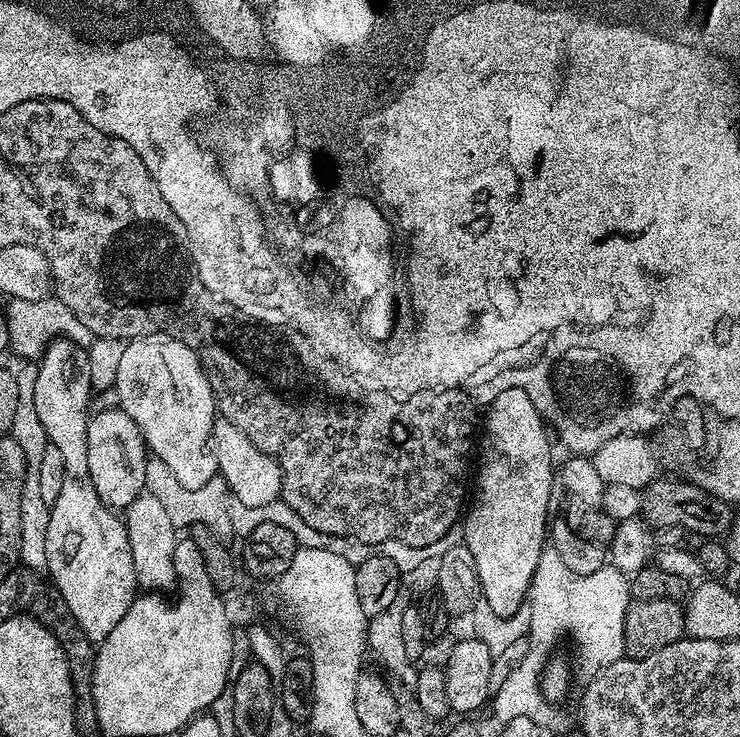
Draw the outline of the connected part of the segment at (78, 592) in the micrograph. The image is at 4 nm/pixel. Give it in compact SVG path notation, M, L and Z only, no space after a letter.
M80 448L62 450L62 462L66 465L62 490L58 494L58 502L54 502L47 509L46 572L62 594L62 598L66 598L66 606L70 606L70 614L74 614L78 626L86 630L86 638L99 642L106 638L106 634L110 634L110 630L114 630L114 626L129 619L128 611L132 608L132 599L135 598L136 592L138 593L132 547L123 519L104 504L102 498L98 498L98 490L94 490L88 456L80 456Z

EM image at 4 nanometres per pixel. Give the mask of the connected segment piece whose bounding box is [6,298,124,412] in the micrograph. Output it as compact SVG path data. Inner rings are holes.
M59 298L46 300L9 299L7 303L8 342L13 353L16 351L18 355L35 361L53 338L74 342L79 348L87 350L92 386L93 389L99 390L92 397L91 407L96 412L117 407L116 390L113 385L116 382L118 362L122 359L122 350L124 349L124 344L121 341L94 339L92 332L86 330L86 325L83 322L78 322L78 318L74 318L74 314ZM100 388L104 389L100 392Z

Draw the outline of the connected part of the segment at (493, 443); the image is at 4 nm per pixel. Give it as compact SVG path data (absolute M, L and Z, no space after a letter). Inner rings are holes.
M507 388L502 390L502 394L492 396L488 404L488 417L482 420L482 440L484 436L484 449L479 449L478 460L481 460L480 474L474 480L474 488L476 484L476 502L467 509L466 515L462 520L462 528L464 524L464 543L470 550L470 554L474 554L474 562L478 566L478 582L480 583L480 595L483 603L490 610L500 615L515 614L525 607L528 588L532 585L532 575L538 566L538 558L544 552L546 541L550 536L550 515L548 516L548 507L552 504L552 476L554 480L554 468L552 472L552 444L549 429L546 427L543 418L540 416L540 409L534 406L534 402L530 398L530 394L526 394L526 390L521 388Z

